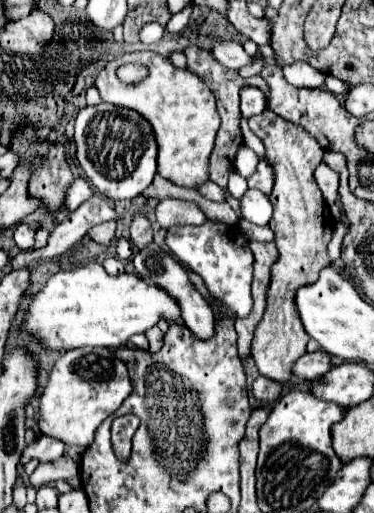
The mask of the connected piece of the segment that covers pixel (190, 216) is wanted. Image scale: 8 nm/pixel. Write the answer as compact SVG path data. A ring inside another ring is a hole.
M166 198L166 200L160 200L156 206L156 220L158 220L160 228L168 230L168 228L180 226L180 224L196 224L198 226L206 220L206 216L194 202Z

